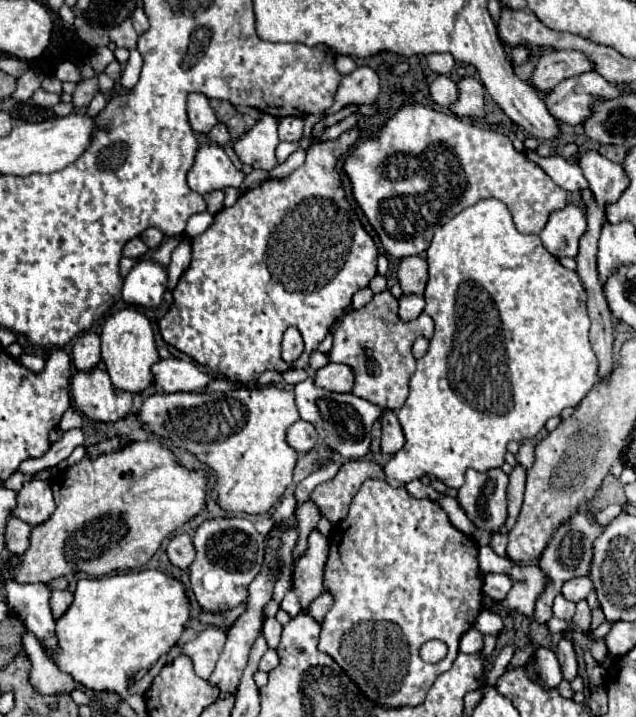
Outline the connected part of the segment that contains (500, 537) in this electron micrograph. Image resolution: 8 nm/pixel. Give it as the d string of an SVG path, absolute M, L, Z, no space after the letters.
M496 533L496 535L492 535L492 539L490 539L492 551L494 551L496 555L500 555L500 557L506 555L506 543L508 543L508 537L506 537L504 533Z

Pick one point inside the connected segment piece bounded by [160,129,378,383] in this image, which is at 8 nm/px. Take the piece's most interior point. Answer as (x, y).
(246, 284)

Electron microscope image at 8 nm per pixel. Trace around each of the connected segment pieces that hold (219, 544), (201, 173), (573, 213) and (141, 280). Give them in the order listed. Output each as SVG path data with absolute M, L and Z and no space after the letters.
M244 517L208 519L194 533L196 559L190 565L190 583L198 603L212 613L224 613L244 603L248 597L248 585L262 569L264 561L264 535L254 529L254 523Z
M202 145L196 153L196 161L188 173L188 185L196 193L210 193L216 189L238 189L244 181L244 173L238 171L220 145Z
M568 203L564 209L550 213L540 239L554 257L576 257L578 241L584 233L586 213L578 205Z
M144 259L123 279L122 299L128 305L140 305L146 309L158 307L166 291L166 281L166 269Z

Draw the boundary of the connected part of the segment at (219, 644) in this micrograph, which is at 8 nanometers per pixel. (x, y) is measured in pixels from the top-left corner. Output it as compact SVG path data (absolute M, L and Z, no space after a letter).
M208 627L194 641L188 641L184 645L176 645L170 649L172 657L186 655L192 659L196 675L203 679L208 679L215 669L220 651L224 649L226 633L220 627Z

